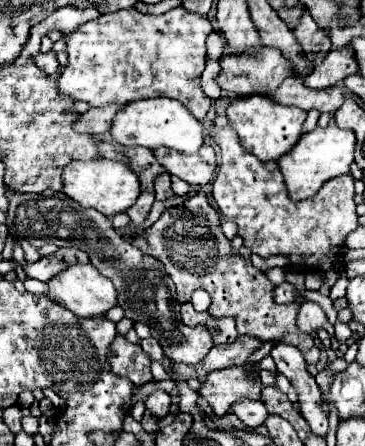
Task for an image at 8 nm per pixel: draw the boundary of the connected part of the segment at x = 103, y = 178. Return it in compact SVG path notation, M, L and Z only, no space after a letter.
M98 158L90 162L70 162L70 166L64 168L62 182L64 192L72 200L82 204L84 208L94 208L108 218L112 218L118 212L126 212L140 194L140 180L138 176L134 176L130 164L108 158Z

